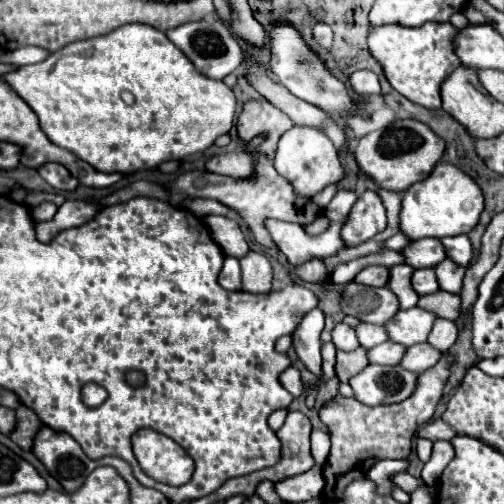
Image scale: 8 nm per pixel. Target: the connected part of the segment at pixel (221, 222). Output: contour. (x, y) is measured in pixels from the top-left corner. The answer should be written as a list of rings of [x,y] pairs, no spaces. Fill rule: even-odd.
[[[210,215],[206,217],[206,224],[212,232],[212,238],[216,240],[216,244],[222,248],[226,256],[244,258],[248,254],[250,248],[234,218]]]

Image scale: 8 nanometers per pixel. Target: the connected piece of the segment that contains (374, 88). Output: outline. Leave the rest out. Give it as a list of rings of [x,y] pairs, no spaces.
[[[356,70],[350,76],[350,86],[360,96],[370,96],[370,94],[378,94],[380,92],[380,80],[372,70]]]

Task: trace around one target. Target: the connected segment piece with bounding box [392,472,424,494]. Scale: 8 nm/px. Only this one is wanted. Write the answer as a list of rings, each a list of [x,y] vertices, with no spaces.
[[[398,472],[398,474],[392,474],[392,484],[394,484],[394,486],[400,486],[402,490],[406,490],[406,492],[410,494],[410,492],[414,492],[418,486],[422,486],[424,482],[422,482],[420,478],[410,476],[408,472]]]

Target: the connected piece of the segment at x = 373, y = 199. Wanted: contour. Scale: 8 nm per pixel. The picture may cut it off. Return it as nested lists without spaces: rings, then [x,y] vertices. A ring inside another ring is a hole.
[[[364,190],[364,202],[356,202],[354,210],[340,232],[340,238],[346,246],[358,246],[378,232],[386,228],[386,212],[382,200],[374,194]]]

